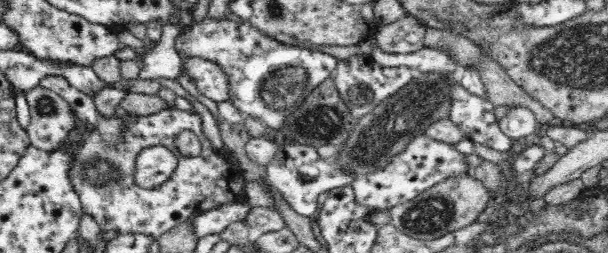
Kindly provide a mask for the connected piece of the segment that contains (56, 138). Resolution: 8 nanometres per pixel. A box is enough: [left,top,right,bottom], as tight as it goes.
[24,86,77,151]

